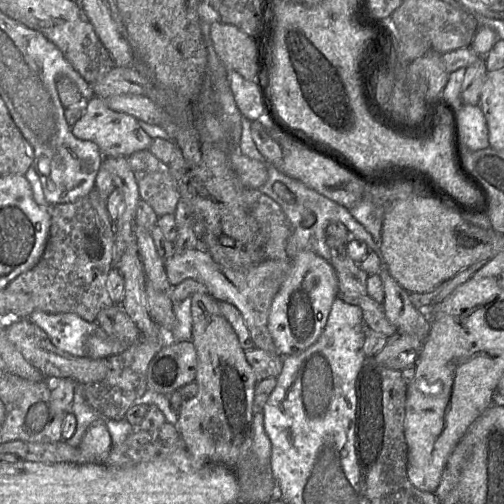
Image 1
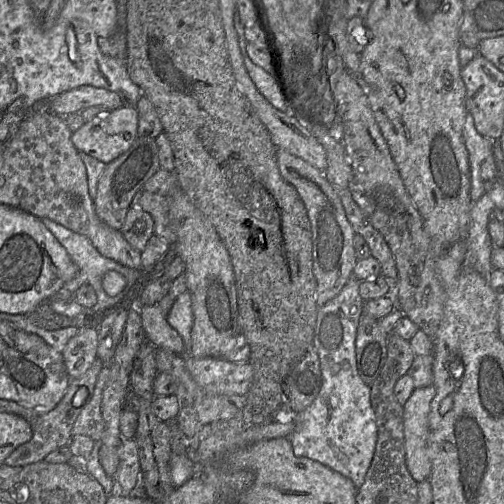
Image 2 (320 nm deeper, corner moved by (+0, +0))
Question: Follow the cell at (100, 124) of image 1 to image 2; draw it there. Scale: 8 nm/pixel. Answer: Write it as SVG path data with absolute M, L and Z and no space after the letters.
M123 105L108 115L85 122L72 132L71 141L80 154L86 154L104 164L109 164L125 153L137 139L138 113L133 105Z

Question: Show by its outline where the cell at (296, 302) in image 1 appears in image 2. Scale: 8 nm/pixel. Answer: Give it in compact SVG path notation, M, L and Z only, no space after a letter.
M277 149L278 168L283 179L291 184L301 198L311 226L312 271L316 279L316 303L320 308L336 297L353 276L357 261L353 246L355 232L347 220L339 192L320 171L285 150Z

